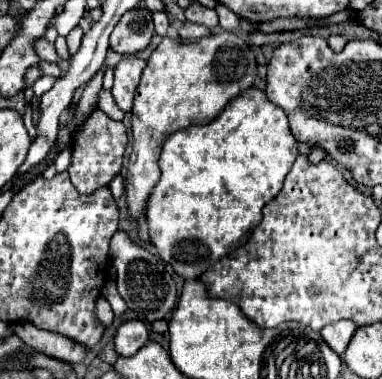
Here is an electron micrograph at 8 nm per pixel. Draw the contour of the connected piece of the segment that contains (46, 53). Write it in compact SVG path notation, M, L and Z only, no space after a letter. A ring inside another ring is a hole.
M40 37L40 39L36 39L34 49L36 51L36 55L38 55L40 59L50 61L50 63L60 63L60 57L58 57L58 53L56 53L54 45L52 45L52 43L48 43L48 41L42 41L42 37Z

